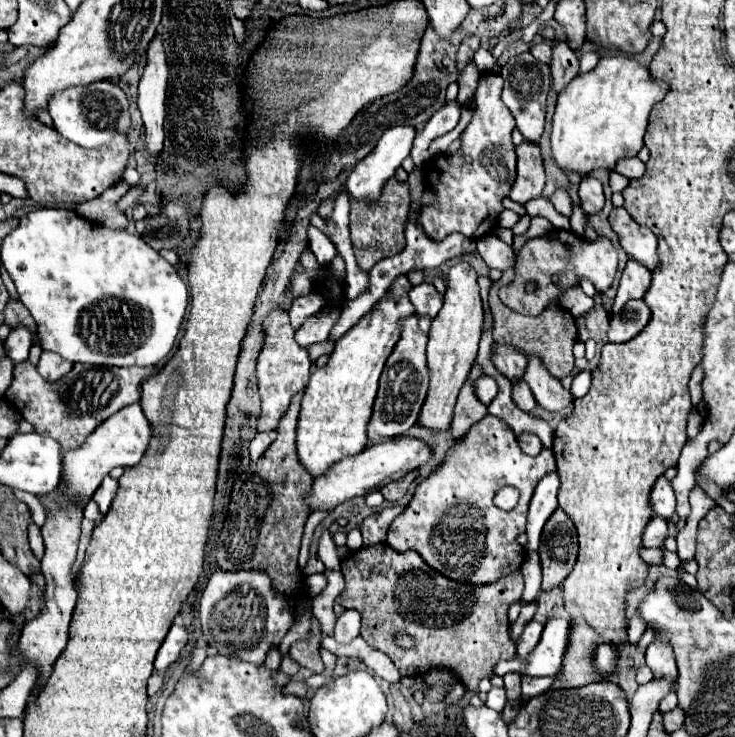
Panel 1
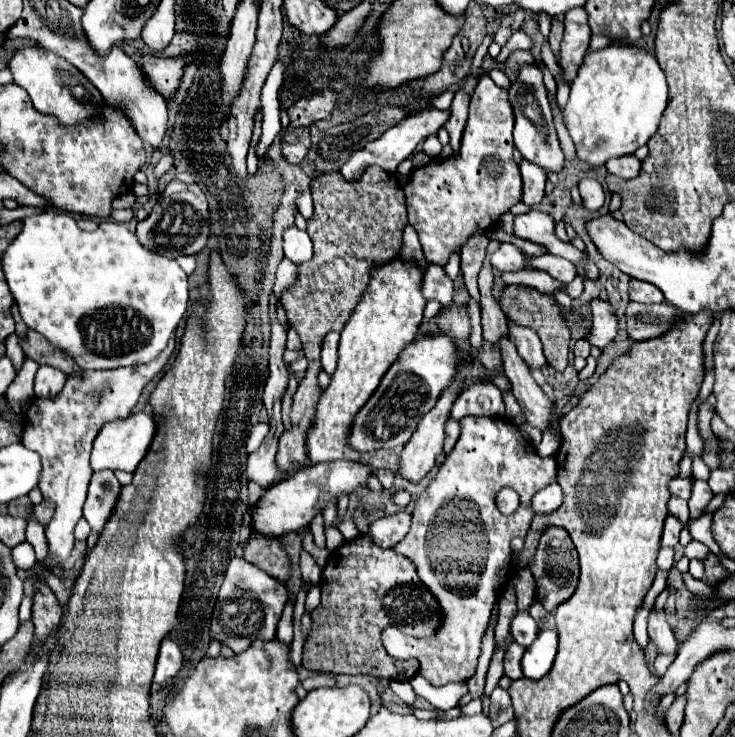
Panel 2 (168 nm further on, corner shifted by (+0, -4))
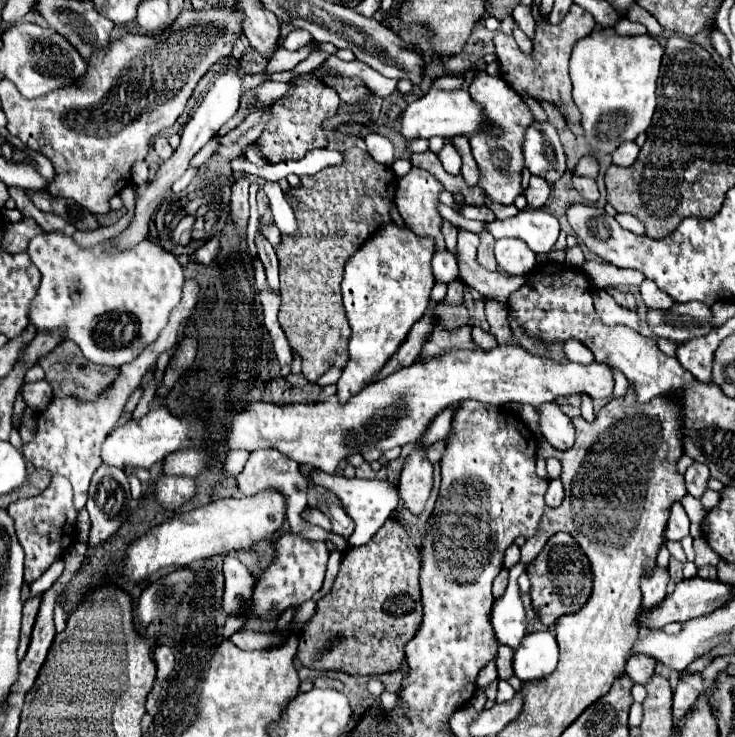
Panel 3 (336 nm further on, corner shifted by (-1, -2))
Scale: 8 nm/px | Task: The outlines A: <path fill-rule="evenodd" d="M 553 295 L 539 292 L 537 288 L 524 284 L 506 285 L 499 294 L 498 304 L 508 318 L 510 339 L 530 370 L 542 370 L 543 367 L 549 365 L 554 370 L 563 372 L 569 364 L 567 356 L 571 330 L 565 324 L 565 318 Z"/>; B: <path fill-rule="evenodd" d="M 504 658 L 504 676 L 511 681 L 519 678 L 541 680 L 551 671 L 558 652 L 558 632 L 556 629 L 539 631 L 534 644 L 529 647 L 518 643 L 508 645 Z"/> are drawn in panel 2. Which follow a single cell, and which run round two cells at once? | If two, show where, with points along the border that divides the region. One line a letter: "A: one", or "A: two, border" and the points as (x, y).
A: two, border (508, 321), (530, 327), (535, 332), (540, 340), (547, 364)
B: two, border (526, 647), (520, 659), (524, 676)

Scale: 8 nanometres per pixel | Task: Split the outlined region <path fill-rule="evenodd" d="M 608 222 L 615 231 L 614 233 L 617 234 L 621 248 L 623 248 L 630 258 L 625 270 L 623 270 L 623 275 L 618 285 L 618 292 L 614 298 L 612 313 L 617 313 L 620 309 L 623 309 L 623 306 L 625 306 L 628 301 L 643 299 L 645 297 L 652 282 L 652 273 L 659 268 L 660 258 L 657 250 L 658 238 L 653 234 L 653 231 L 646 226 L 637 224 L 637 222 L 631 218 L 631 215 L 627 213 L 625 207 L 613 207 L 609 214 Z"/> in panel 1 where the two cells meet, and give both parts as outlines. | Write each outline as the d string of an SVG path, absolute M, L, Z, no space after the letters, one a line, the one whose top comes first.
M613 207L608 222L617 234L621 248L630 259L645 266L652 273L659 268L658 238L653 231L637 224L625 207Z
M629 259L620 279L612 313L619 312L628 301L645 297L652 282L652 272L635 260Z

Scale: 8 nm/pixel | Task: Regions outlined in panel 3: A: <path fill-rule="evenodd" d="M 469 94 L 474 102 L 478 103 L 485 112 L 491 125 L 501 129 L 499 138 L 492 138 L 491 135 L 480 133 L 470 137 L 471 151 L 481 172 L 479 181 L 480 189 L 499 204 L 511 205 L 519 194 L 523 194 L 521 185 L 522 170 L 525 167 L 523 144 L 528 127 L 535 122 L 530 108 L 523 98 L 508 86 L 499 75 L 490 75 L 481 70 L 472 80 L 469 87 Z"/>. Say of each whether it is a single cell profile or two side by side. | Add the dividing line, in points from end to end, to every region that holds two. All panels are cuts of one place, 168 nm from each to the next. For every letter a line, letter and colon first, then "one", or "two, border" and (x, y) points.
A: one

